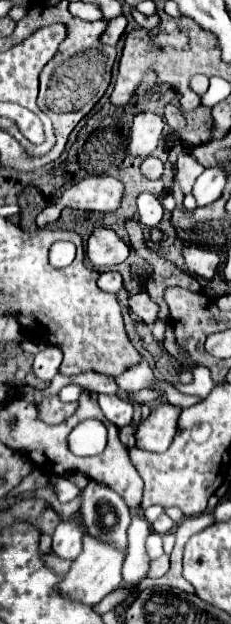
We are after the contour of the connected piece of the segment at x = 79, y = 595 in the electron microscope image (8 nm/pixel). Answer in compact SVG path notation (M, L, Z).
M89 535L83 537L83 553L71 563L69 573L57 583L55 593L59 597L83 603L83 605L97 605L105 595L121 587L121 565L125 555L119 555L115 547L107 547L107 543L99 543L99 539L91 539Z

